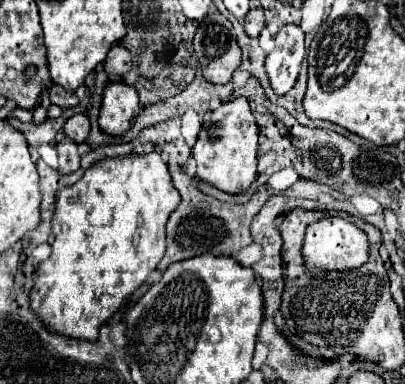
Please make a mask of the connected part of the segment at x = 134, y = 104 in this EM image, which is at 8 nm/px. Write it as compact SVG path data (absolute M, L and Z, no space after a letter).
M111 82L105 86L99 114L99 126L105 134L125 134L133 126L133 120L139 116L139 112L141 102L133 86L125 82Z

